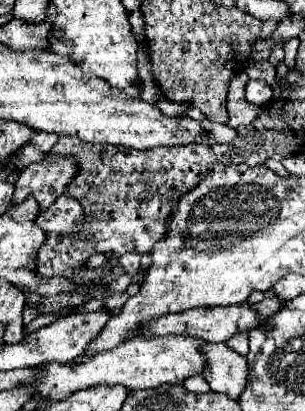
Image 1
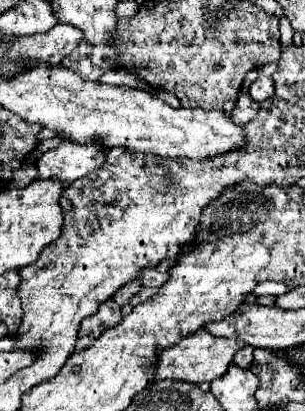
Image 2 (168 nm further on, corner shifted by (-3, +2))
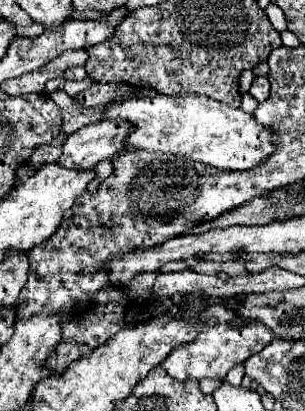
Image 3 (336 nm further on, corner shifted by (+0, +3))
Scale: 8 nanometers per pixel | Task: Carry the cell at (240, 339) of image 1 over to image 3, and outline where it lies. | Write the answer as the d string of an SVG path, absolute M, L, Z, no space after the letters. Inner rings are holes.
M244 364L234 366L224 380L226 380L230 386L242 386L242 380L244 380Z

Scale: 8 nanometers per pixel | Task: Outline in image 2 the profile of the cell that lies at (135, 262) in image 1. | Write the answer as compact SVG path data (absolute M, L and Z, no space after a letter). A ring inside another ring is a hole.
M143 269L139 279L143 287L161 287L167 281L167 273L159 273L157 269Z

